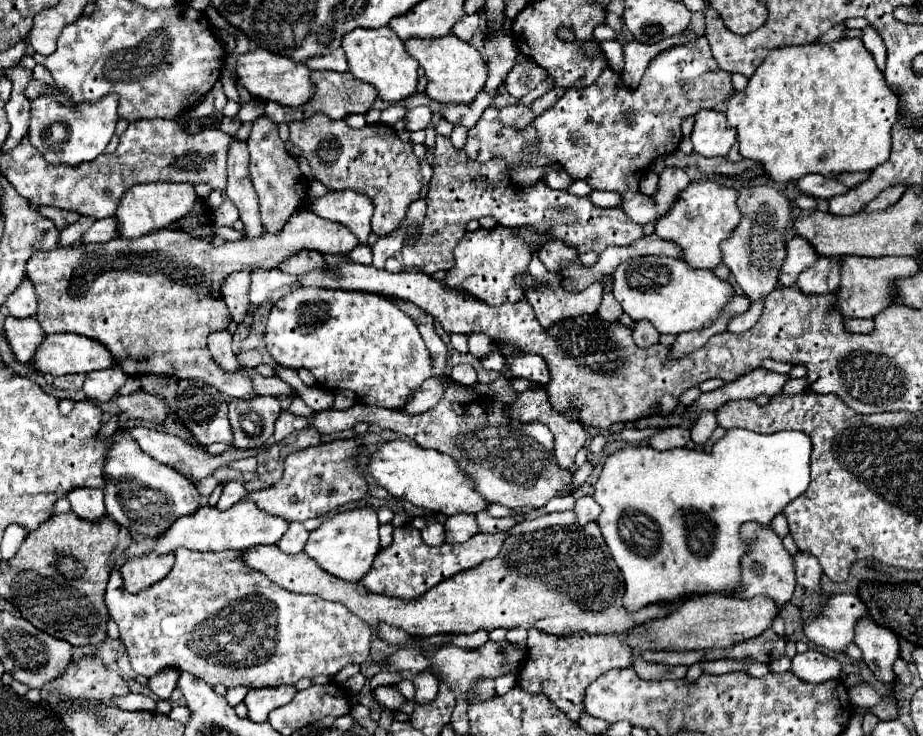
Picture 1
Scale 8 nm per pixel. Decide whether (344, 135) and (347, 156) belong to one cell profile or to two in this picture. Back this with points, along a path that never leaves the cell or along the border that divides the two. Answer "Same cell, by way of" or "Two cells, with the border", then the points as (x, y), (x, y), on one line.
Same cell, by way of (347, 146)

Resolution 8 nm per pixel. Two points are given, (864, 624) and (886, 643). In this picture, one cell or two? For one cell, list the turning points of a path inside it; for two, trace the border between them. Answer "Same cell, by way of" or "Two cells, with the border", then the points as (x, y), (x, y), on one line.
Same cell, by way of (874, 637)

